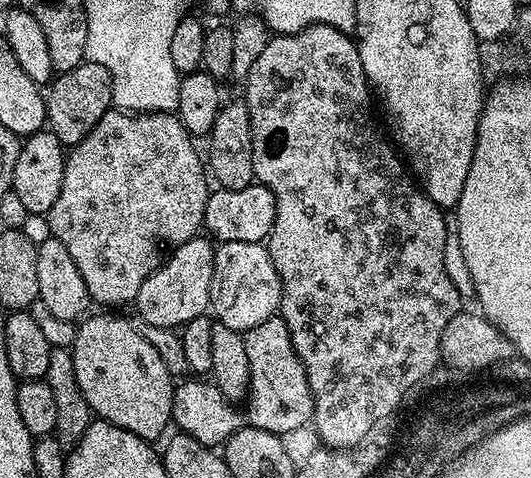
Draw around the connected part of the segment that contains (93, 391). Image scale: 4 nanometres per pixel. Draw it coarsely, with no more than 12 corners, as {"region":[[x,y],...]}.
{"region":[[136,323],[76,325],[69,347],[96,419],[168,433],[173,376]]}

